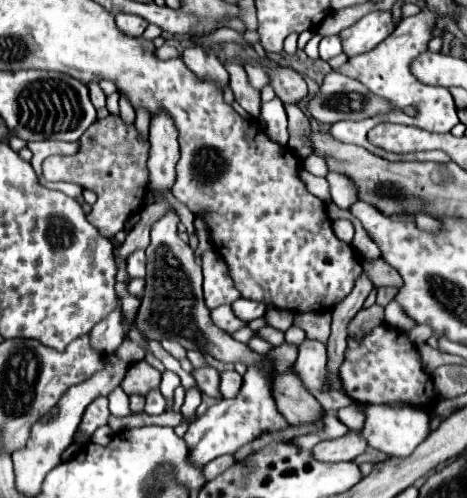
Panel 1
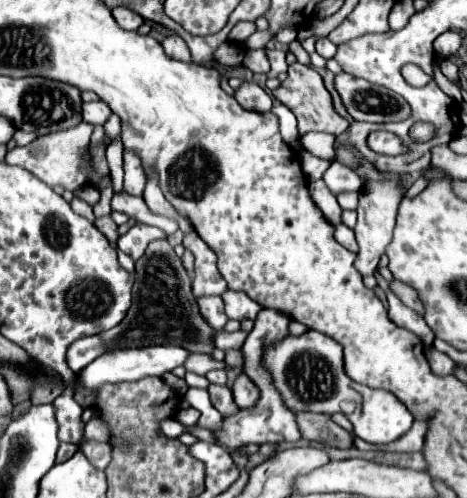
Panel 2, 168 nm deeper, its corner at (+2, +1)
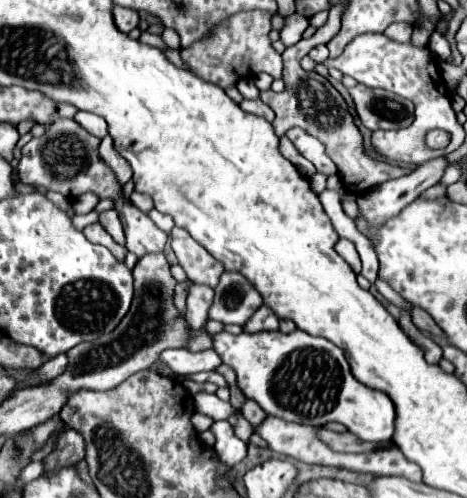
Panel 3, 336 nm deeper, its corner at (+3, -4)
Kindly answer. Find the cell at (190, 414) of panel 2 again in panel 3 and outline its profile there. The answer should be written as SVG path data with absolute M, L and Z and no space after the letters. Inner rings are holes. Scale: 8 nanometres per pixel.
M195 412L195 414L191 416L191 422L193 422L193 426L195 426L197 432L205 432L205 430L209 430L209 426L213 424L213 420L211 420L209 416L201 414L201 412Z

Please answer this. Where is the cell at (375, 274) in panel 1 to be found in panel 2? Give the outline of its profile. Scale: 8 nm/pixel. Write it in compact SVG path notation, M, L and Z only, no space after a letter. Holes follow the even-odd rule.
M392 281L392 283L390 283L390 289L402 299L402 303L404 303L406 307L410 307L412 311L416 311L418 315L424 315L424 305L420 303L420 299L418 299L418 295L416 295L416 291L414 291L412 287L406 287L406 285L400 283L400 281Z

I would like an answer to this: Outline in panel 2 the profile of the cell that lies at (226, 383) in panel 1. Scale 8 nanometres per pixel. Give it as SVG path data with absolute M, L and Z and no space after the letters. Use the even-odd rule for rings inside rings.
M240 373L232 385L232 395L238 407L248 409L254 407L258 401L258 387L252 383L252 379L246 373Z

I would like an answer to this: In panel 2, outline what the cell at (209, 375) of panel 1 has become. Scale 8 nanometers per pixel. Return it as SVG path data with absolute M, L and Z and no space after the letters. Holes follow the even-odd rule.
M210 385L208 387L208 393L210 393L210 401L212 405L224 415L224 417L230 417L234 413L238 413L238 405L234 403L232 399L232 391L228 387L220 387L220 385Z

